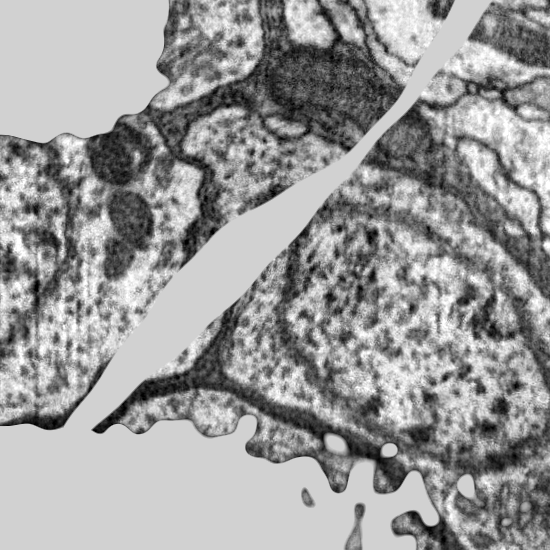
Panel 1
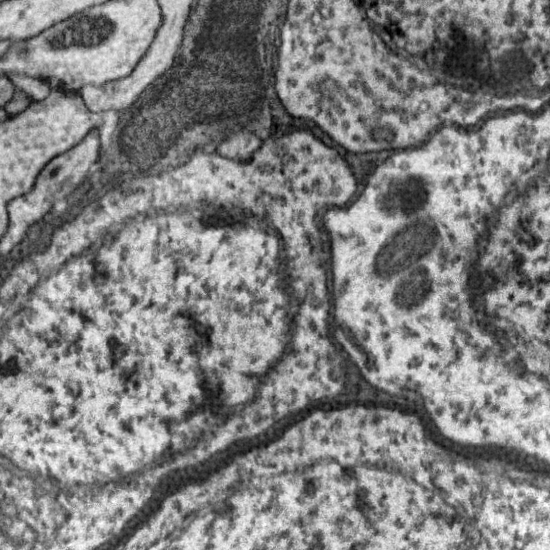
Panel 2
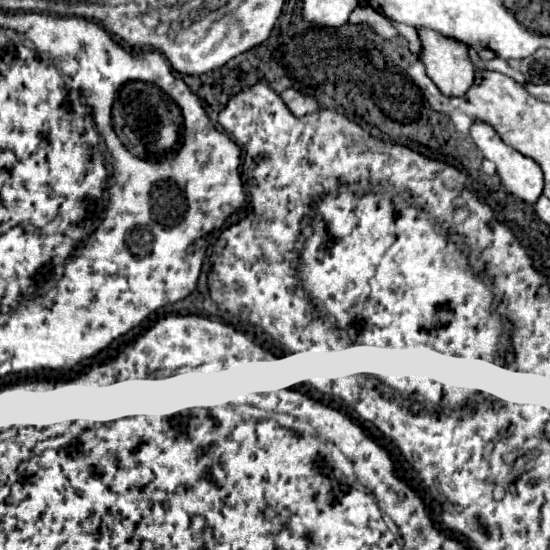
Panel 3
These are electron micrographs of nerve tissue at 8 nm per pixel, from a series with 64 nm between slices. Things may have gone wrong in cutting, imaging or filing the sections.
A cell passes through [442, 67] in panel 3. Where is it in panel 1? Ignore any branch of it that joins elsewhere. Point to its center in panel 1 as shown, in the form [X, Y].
[442, 91]

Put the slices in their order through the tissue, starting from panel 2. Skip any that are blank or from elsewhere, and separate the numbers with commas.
2, 1, 3

